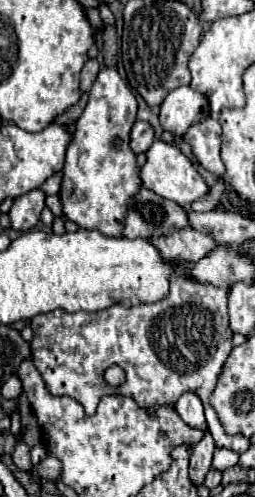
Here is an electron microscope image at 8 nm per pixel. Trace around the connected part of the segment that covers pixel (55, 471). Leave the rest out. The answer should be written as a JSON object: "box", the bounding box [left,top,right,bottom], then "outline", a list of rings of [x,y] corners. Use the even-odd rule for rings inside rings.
{"box":[34,455,62,481],"outline":[[[46,455],[46,459],[44,459],[38,467],[34,467],[34,469],[36,469],[38,475],[48,477],[50,481],[56,481],[56,479],[60,477],[60,469],[62,469],[62,465],[58,465],[58,459],[56,459],[56,457]]]}

